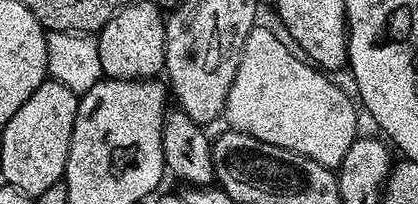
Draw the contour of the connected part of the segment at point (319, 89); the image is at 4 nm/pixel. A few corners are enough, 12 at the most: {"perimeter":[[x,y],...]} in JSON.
{"perimeter":[[261,24],[224,117],[340,167],[358,107]]}

